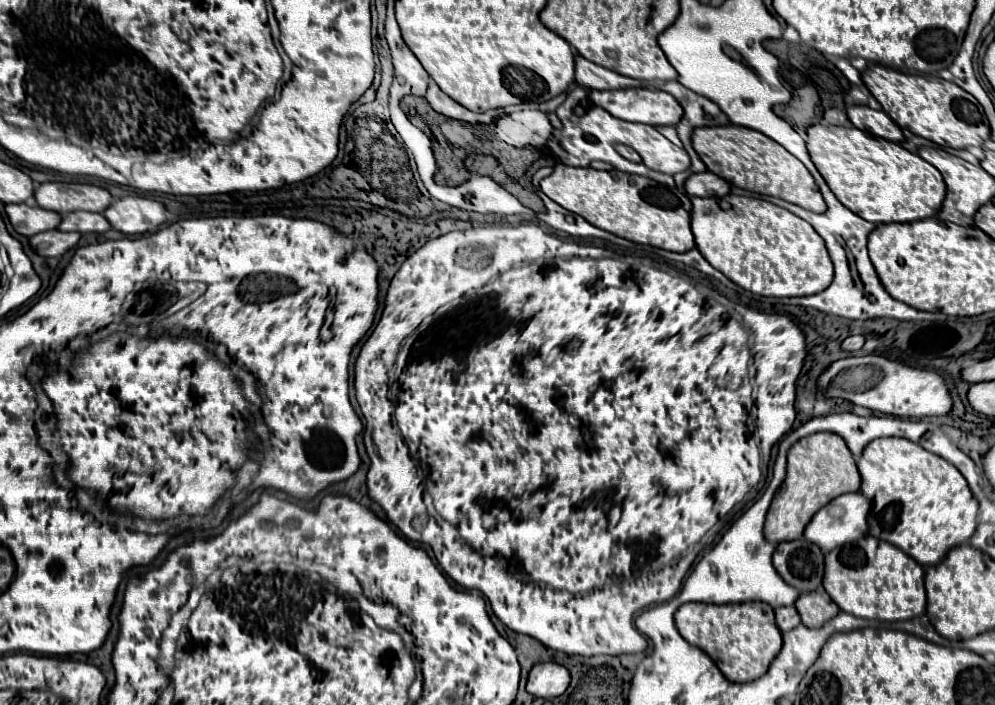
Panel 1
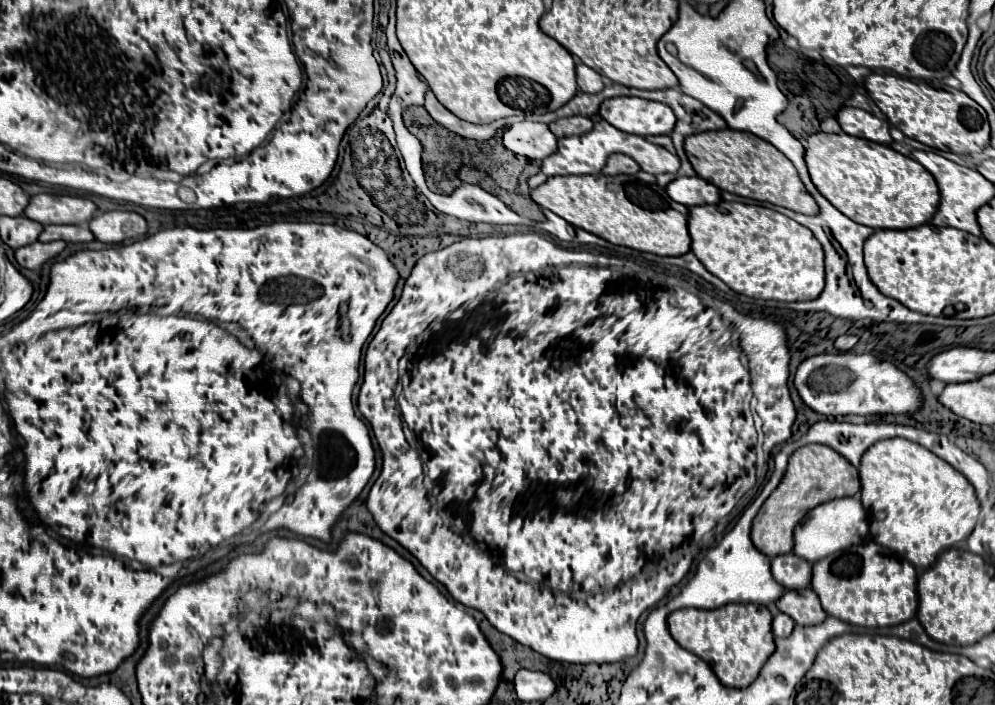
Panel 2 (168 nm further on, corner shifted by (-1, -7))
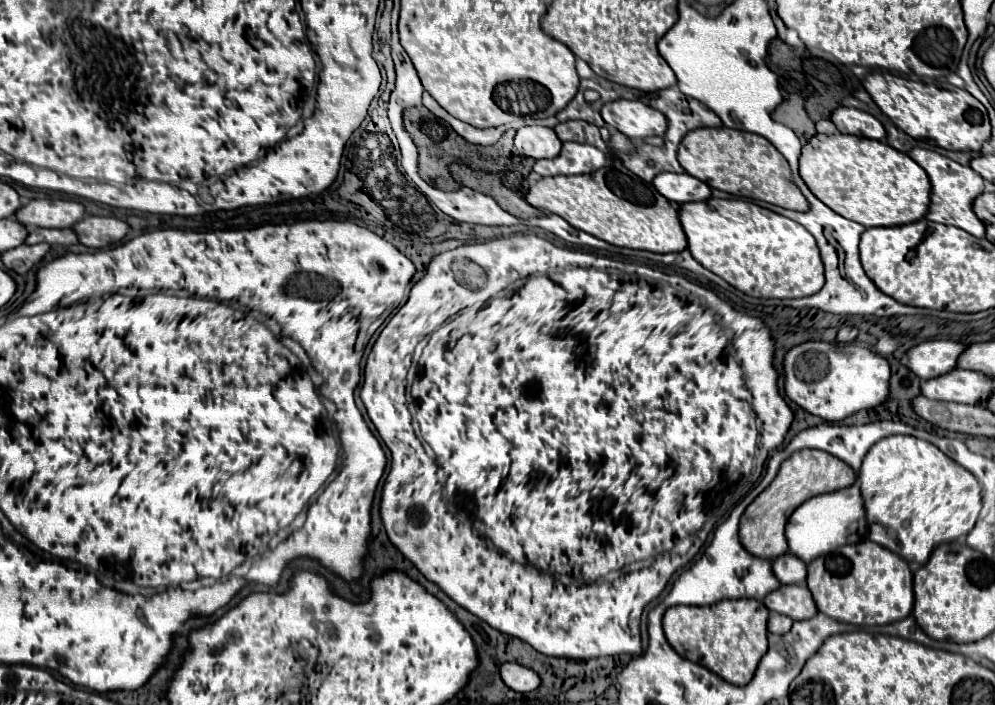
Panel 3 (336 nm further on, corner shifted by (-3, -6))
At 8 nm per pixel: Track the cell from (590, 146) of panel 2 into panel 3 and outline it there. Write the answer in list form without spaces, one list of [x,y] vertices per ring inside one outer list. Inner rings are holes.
[[[564,142],[562,152],[550,160],[536,160],[534,172],[540,176],[590,174],[606,164],[602,150],[590,144]]]

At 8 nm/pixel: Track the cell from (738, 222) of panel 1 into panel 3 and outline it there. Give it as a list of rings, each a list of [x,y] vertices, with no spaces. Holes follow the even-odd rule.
[[[708,198],[680,206],[688,250],[696,262],[754,298],[804,298],[824,286],[824,264],[814,236],[794,220],[748,200]]]

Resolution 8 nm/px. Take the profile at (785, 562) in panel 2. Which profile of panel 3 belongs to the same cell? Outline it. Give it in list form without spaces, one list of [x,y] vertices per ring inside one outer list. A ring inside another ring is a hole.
[[[790,552],[778,556],[772,562],[772,570],[782,584],[804,584],[806,580],[806,564]]]

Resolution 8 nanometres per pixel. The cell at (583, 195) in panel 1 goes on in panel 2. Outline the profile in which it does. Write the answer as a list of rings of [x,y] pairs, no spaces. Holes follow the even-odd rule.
[[[568,175],[552,176],[546,179],[540,187],[532,189],[530,197],[544,209],[550,209],[552,213],[560,215],[574,227],[586,229],[588,233],[594,233],[612,245],[624,245],[636,251],[646,251],[654,255],[684,255],[690,251],[690,235],[686,227],[686,211],[676,211],[678,207],[662,193],[658,193],[656,187],[638,181],[630,175]]]

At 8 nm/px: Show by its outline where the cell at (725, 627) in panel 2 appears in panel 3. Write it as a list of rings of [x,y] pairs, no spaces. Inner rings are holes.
[[[722,600],[712,606],[674,606],[664,614],[664,634],[680,656],[712,670],[730,684],[746,686],[768,650],[768,608],[758,600]]]

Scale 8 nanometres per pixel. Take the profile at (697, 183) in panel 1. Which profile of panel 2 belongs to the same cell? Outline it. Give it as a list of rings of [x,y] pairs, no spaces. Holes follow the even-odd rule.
[[[676,177],[668,183],[666,193],[670,195],[670,199],[686,207],[720,201],[720,189],[700,177]]]

